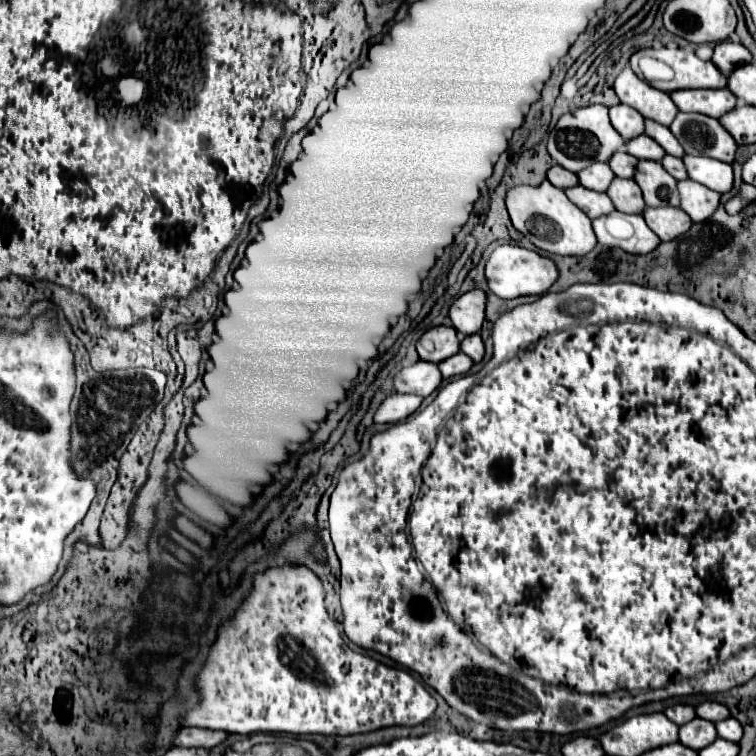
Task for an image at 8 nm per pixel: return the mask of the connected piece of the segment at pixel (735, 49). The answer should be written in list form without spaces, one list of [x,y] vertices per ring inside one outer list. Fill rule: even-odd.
[[[721,41],[715,45],[715,53],[713,53],[711,61],[717,65],[717,69],[723,75],[729,75],[731,69],[735,69],[735,65],[751,61],[751,53],[741,43]]]

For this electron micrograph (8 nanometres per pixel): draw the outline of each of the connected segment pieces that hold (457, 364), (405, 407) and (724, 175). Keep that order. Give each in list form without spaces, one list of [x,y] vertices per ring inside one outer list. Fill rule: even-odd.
[[[457,353],[457,355],[449,357],[449,359],[445,359],[443,363],[439,363],[437,367],[439,367],[443,379],[451,379],[451,377],[457,377],[457,375],[467,373],[471,369],[471,365],[473,365],[473,361],[467,355]]]
[[[393,393],[379,405],[373,421],[375,423],[399,423],[399,421],[407,419],[409,415],[413,415],[419,409],[421,401],[423,399],[417,395]]]
[[[685,155],[683,157],[685,169],[689,177],[697,183],[703,183],[705,187],[717,191],[717,193],[727,193],[733,187],[733,169],[731,165],[723,161],[715,161],[711,157],[703,155]]]

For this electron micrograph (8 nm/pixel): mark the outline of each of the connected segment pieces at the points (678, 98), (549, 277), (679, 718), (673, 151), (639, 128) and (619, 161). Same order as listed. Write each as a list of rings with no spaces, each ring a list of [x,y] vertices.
[[[681,89],[671,93],[673,103],[679,111],[703,113],[719,119],[723,113],[731,111],[737,105],[737,97],[725,89]]]
[[[503,243],[491,251],[491,255],[485,263],[485,277],[487,277],[489,289],[497,297],[515,299],[521,295],[543,295],[543,293],[547,293],[547,289],[557,279],[557,267],[551,259],[541,257],[537,251],[523,249],[519,245],[511,245],[511,243]]]
[[[677,703],[673,707],[667,707],[665,709],[665,715],[677,723],[677,725],[683,725],[683,723],[689,723],[691,719],[695,719],[695,709],[691,705],[683,705],[683,703]]]
[[[645,119],[645,135],[653,137],[669,155],[675,155],[675,157],[683,157],[685,151],[683,147],[679,145],[679,141],[673,137],[673,133],[669,131],[669,127],[665,125],[659,125],[651,119]]]
[[[623,103],[615,105],[609,109],[609,117],[611,117],[611,125],[621,133],[625,141],[643,133],[643,117],[633,107],[627,107]]]
[[[615,153],[611,159],[609,159],[609,167],[611,167],[611,171],[615,173],[615,175],[619,175],[619,177],[633,177],[633,173],[635,173],[635,165],[637,165],[637,159],[635,157],[631,157],[629,153]]]

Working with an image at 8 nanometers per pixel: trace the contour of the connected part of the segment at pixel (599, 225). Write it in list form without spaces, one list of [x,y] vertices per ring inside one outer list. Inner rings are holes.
[[[621,211],[597,217],[593,221],[593,231],[601,245],[619,247],[635,255],[649,253],[661,243],[661,239],[647,227],[641,215],[629,215]]]

